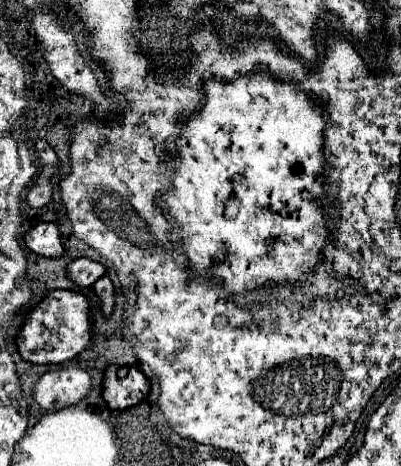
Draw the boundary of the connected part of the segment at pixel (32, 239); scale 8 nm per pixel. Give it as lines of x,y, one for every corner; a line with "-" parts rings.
38,222
34,228
30,228
26,232
24,242
32,252
36,252
40,256
58,258
64,254
64,246
60,240
58,226
52,222

